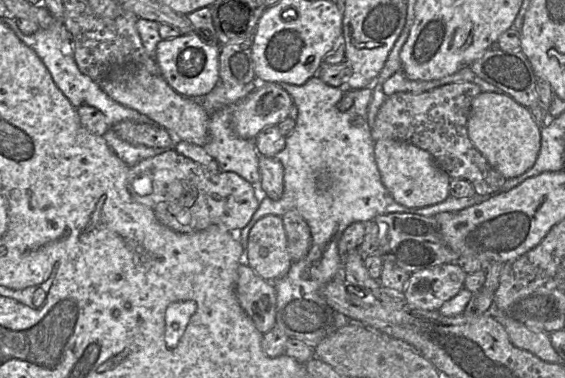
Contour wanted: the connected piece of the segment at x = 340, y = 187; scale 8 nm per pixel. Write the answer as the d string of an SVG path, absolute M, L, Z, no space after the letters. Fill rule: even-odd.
M315 75L315 76L313 76L312 78L310 78L310 79L307 80L303 85L293 85L293 84L289 84L289 83L278 83L278 85L279 85L281 88L283 88L285 91L287 91L287 92L291 95L291 97L292 97L292 99L293 99L293 102L294 102L294 104L297 106L297 109L298 109L298 116L297 116L297 119L296 119L295 128L294 128L293 132L292 132L288 137L286 137L286 143L285 143L284 149L276 155L276 158L282 163L283 169L284 169L284 175L283 175L284 191L283 191L282 197L281 197L279 200L272 200L272 199L270 199L269 197L265 196L265 194L263 193L263 191L262 191L262 189L261 189L261 187L260 187L260 184L256 185L256 188L259 190L259 196L261 197L260 205L259 205L259 207L257 208L256 212L253 214L253 216L252 216L251 220L249 221L249 223L248 223L243 229L241 229L240 231L236 231L235 234L237 235L238 240L240 241L240 243L242 244L242 246L244 247L245 252L246 252L246 247L247 247L247 245L248 245L248 235L249 235L249 232L250 232L251 228L254 226L254 224L255 224L259 219L261 219L261 218L263 218L263 217L265 217L265 216L267 216L267 215L276 215L276 216L282 217L286 212L288 212L288 211L290 211L290 210L295 210L295 211L297 211L297 212L304 218L304 220L307 222L307 224L308 224L308 226L309 226L309 228L310 228L311 238L312 238L311 247L310 247L310 249L309 249L308 254L307 254L303 259L301 259L301 260L299 260L299 261L297 261L297 262L292 262L292 263L291 263L291 268L290 268L289 272L287 273L287 275L286 275L285 277L283 277L283 278L281 278L281 279L279 279L279 280L277 280L277 281L270 281L270 282L274 284L274 287L275 287L275 290L276 290L276 297L277 297L277 301L276 301L276 323L275 323L275 325L277 325L280 329L282 329L282 330L286 333L286 335L287 335L288 337L290 337L290 338L295 338L295 339L298 339L298 340L302 340L302 341L304 341L304 342L306 342L306 343L309 343L309 344L315 346L315 345L317 345L321 340L323 340L324 338L326 338L327 336L331 335L331 334L334 333L336 330L338 330L339 328L345 326L347 323L350 322L349 319L348 319L346 316L344 316L344 315L342 315L342 314L336 312L335 310L333 310L333 309L327 304L327 302L325 301L325 299L324 299L324 298L322 297L322 295L321 295L321 290L322 290L322 288L323 288L328 282L330 282L331 280L333 280L333 279L335 279L335 278L337 278L337 277L340 277L340 276L342 275L342 265L343 265L343 263L342 263L342 258L343 258L343 257L341 257L341 255L339 254L339 251L338 251L338 242L339 242L339 240L340 240L340 238L341 238L343 232L346 230L346 228L347 228L348 226L350 226L351 224L353 224L353 223L355 223L355 222L367 223L367 222L369 222L369 221L372 221L372 220L373 220L374 218L376 218L377 216L386 215L386 214L390 214L390 213L408 213L408 214L415 214L415 215L422 215L422 216L433 216L433 217L434 217L436 214L443 213L443 212L457 212L457 211L459 211L459 210L462 210L462 209L465 209L465 208L467 208L467 207L470 207L470 206L473 206L473 205L475 205L475 204L478 204L478 203L480 203L480 202L482 202L482 201L488 199L490 196L481 196L481 195L477 195L476 193L475 193L473 196L471 196L471 197L465 197L465 198L454 198L454 197L452 197L452 196L448 196L443 202L440 202L440 203L437 203L437 204L434 204L434 205L431 205L431 206L427 206L427 207L422 207L422 208L409 208L409 207L406 207L406 206L403 206L403 205L397 203L397 202L393 199L393 197L391 196L391 194L389 193L389 191L388 191L388 190L385 188L385 186L383 185L383 183L382 183L382 181L381 181L381 175L380 175L380 172L379 172L379 169L378 169L378 166L377 166L376 160L375 160L375 155L374 155L374 144L375 144L375 141L374 141L373 138L372 138L371 129L370 129L370 126L369 126L369 123L368 123L368 120L367 120L367 119L368 119L368 118L367 118L367 117L368 117L368 107L369 107L370 102L371 102L372 94L373 94L373 90L372 90L372 89L370 89L370 88L363 88L363 89L359 89L359 90L351 90L351 91L348 91L348 90L350 90L350 89L349 89L349 87L348 87L345 83L343 83L343 84L342 84L341 86L339 86L339 87L333 87L333 86L330 86L330 85L326 84L325 82L323 82L323 81L319 78L318 75ZM347 91L348 91L348 94L349 94L350 96L353 96L354 102L353 102L353 105L350 107L350 109L348 109L348 110L345 111L345 112L341 112L341 111L339 111L338 108L337 108L337 103L340 101L340 99L342 98L343 94L346 93ZM356 117L361 117L361 118L363 119L363 123L362 123L361 125L357 125L357 126L352 125L352 120L354 120Z

